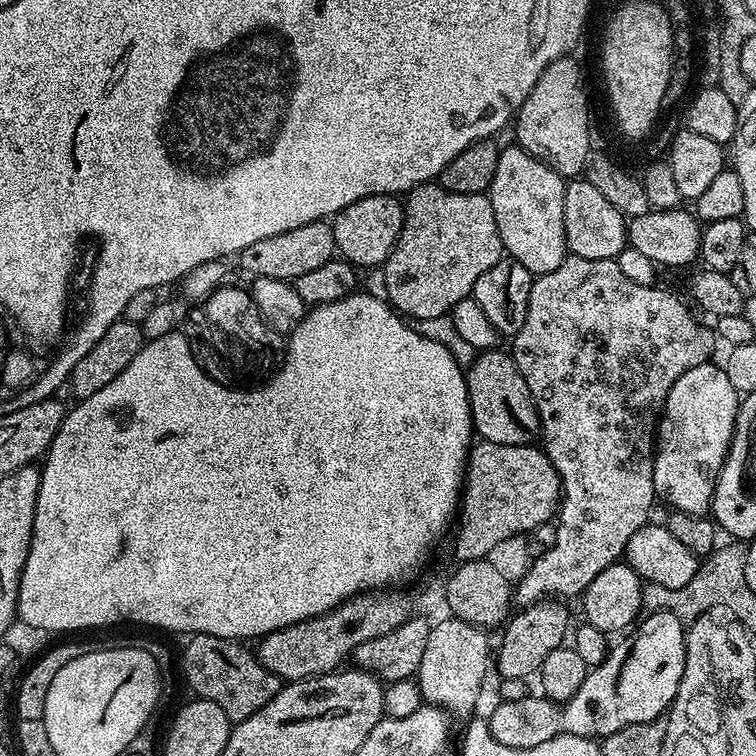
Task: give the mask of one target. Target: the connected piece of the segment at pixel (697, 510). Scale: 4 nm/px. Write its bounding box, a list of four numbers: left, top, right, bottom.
[654,362,741,516]

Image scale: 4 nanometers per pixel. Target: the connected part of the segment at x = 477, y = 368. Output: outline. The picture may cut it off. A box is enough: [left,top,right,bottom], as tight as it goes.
[466,350,540,446]

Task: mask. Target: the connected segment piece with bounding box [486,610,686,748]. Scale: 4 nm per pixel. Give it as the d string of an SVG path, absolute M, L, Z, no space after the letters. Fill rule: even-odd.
M652 610L649 613L649 616L645 615L635 625L634 631L628 634L633 636L625 635L621 644L611 645L604 661L589 671L582 686L578 686L578 694L574 694L569 700L557 702L540 694L529 694L518 701L500 700L492 712L492 717L487 717L486 720L492 737L502 746L529 748L542 746L542 742L550 742L550 738L555 736L603 738L631 724L649 724L651 720L660 720L671 708L678 694L678 682L682 682L686 628L680 617L675 616L673 612Z

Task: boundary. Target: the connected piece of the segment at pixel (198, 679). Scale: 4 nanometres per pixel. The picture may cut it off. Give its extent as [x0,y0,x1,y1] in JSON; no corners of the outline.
[184,634,282,722]

